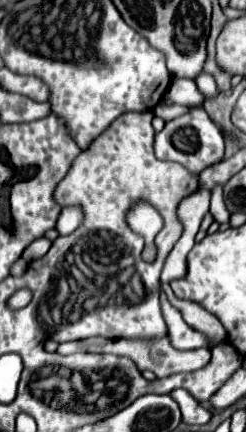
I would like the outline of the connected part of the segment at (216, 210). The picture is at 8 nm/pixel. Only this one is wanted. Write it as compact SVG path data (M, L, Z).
M217 187L213 193L211 193L211 207L209 207L209 213L213 215L213 219L217 223L227 223L229 221L229 211L223 203L223 193L221 193L221 187Z

